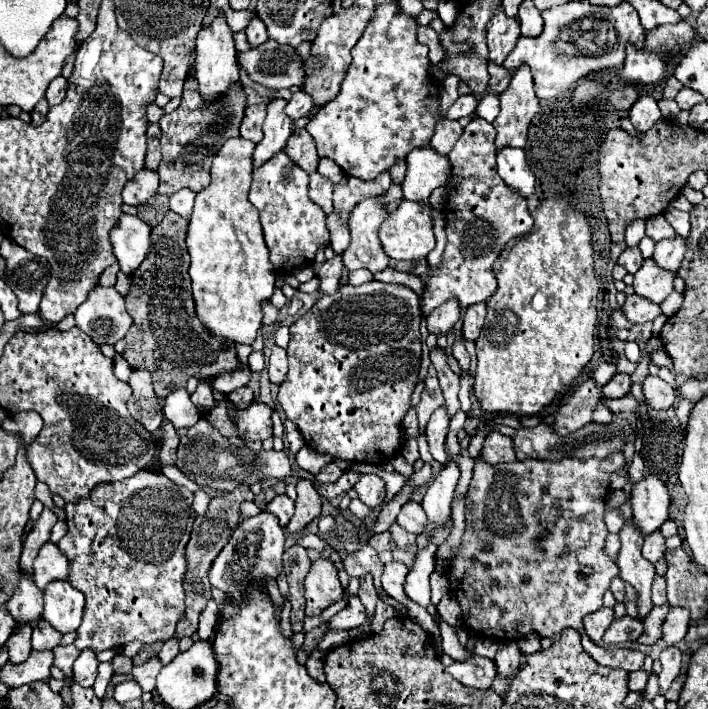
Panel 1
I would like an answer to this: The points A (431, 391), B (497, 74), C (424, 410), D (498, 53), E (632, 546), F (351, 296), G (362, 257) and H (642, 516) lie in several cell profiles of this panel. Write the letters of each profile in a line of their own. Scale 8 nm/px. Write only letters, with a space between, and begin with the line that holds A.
A C
B
D
E
F
G
H

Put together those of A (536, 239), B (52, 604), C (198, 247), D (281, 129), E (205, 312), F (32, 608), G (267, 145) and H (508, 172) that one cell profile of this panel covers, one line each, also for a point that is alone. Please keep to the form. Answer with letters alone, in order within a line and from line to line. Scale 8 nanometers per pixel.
A
B
C E
D G
F
H

